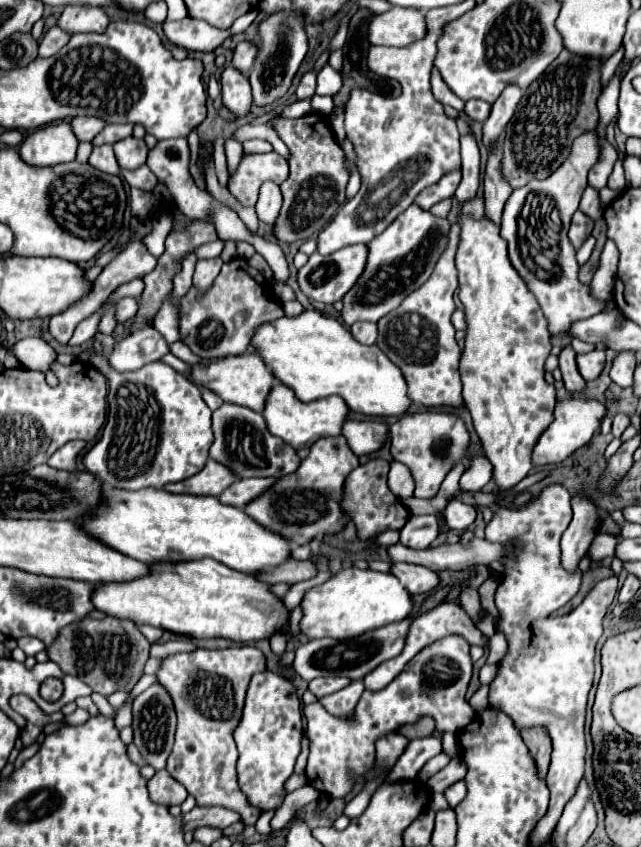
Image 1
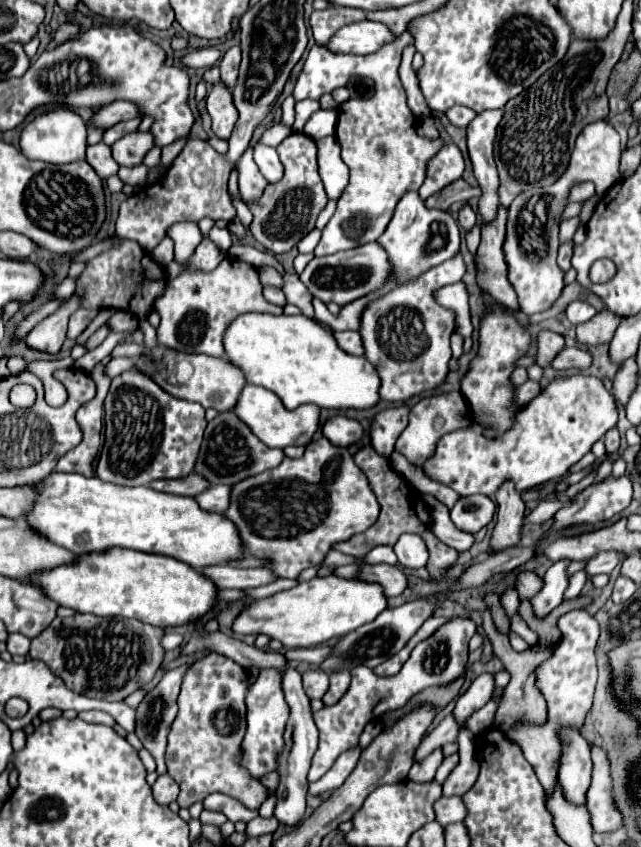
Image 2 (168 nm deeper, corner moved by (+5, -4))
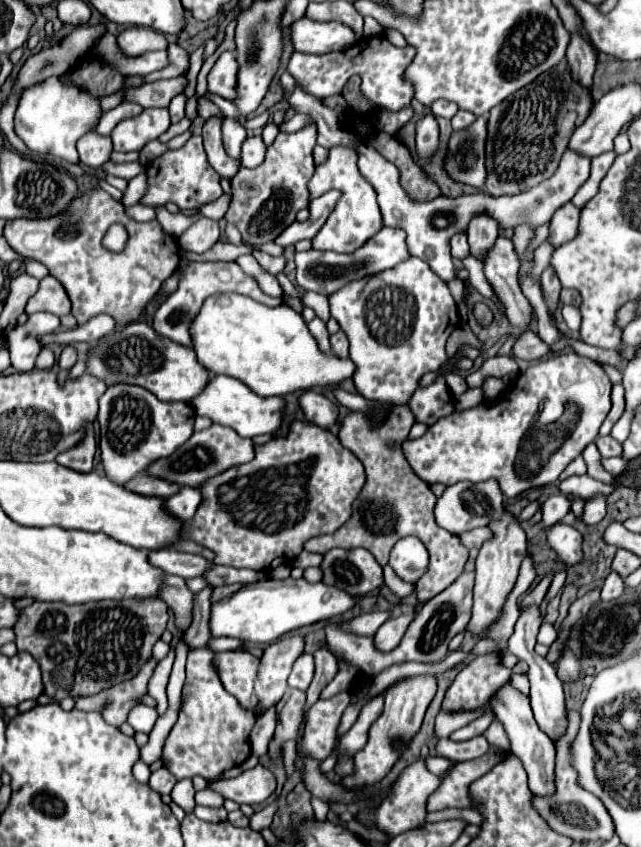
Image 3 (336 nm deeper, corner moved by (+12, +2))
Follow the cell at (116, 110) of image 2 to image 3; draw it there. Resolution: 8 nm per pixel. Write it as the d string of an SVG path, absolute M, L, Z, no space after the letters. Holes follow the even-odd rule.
M174 77L174 79L160 79L152 83L144 83L142 87L128 89L126 99L136 101L142 107L168 107L172 97L184 93L188 87L188 77Z

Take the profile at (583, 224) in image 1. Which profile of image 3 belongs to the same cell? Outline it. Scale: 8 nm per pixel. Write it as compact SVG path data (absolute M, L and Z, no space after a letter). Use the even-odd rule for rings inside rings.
M550 267L542 273L540 285L542 285L544 301L546 301L546 305L548 305L548 313L552 315L552 313L558 309L558 295L560 295L560 289L562 289L562 287L560 287L560 281L558 281L556 273L552 273Z

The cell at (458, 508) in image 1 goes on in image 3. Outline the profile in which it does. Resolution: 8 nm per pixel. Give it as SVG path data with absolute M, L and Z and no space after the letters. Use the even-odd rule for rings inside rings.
M458 481L454 485L448 485L446 491L438 497L434 507L436 525L450 531L452 535L462 535L476 527L486 527L492 521L500 519L502 513L504 513L504 493L500 491L500 485L496 481L482 481L482 483Z

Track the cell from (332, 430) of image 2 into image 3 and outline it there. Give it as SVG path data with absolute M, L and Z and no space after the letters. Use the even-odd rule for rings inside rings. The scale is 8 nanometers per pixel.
M304 391L298 397L298 403L304 411L304 417L322 429L328 429L338 421L338 405L316 391Z

